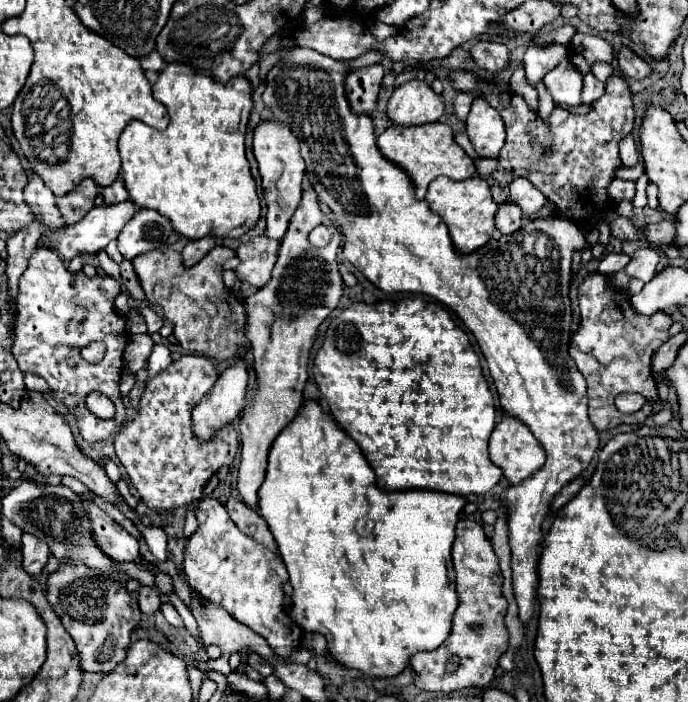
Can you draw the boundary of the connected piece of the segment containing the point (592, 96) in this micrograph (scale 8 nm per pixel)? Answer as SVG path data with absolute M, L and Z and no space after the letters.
M587 73L585 81L583 81L583 103L593 103L603 93L605 93L605 85L601 81L597 81L597 77L593 73Z

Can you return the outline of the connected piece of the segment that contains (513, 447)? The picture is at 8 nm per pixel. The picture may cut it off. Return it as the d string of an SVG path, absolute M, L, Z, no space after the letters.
M503 415L489 437L489 455L503 469L509 483L521 483L543 467L545 453L533 433L519 419Z

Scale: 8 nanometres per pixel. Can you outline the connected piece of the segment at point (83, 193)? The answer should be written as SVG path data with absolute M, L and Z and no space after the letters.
M83 179L73 193L67 193L63 199L57 199L57 207L65 217L67 225L75 225L81 221L91 207L95 207L95 197L99 193L99 185L93 179Z

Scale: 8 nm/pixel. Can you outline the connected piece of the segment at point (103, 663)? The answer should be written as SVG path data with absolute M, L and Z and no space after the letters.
M61 565L57 573L49 575L47 599L77 645L83 671L109 673L125 659L131 631L137 627L141 613L123 585L85 565Z

